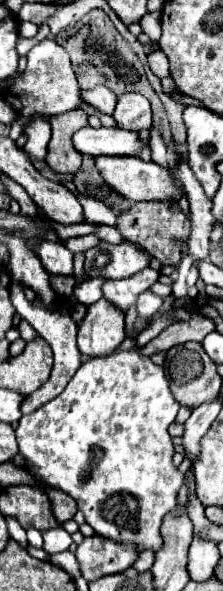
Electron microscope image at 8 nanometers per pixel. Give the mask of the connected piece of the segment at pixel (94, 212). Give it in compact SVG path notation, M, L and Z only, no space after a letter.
M64 180L63 184L78 198L84 210L85 222L116 227L116 215L103 202L82 195L71 181Z

